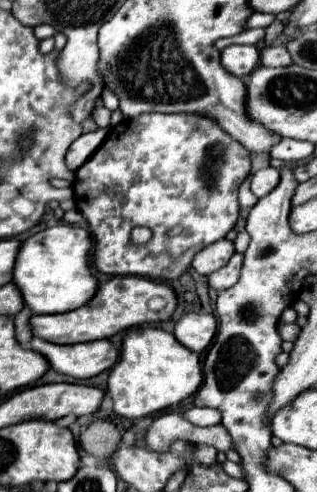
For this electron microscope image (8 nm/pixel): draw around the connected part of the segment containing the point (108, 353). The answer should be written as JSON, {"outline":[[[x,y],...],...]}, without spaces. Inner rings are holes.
{"outline":[[[34,336],[30,346],[32,350],[44,354],[56,372],[72,378],[98,376],[100,372],[110,370],[118,360],[118,348],[110,340],[60,346]]]}

